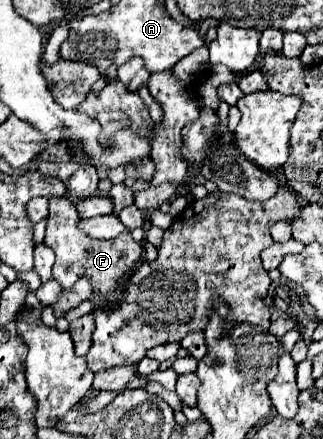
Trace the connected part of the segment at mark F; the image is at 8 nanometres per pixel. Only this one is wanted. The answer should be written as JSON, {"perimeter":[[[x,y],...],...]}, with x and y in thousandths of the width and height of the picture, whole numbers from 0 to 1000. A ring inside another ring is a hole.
{"perimeter":[[[155,449],[149,458],[155,458],[155,490],[142,513],[136,558],[161,563],[161,572],[173,576],[167,636],[192,649],[192,658],[217,658],[248,631],[272,631],[297,667],[310,667],[328,681],[359,681],[384,658],[384,645],[396,640],[402,617],[427,608],[440,590],[440,576],[446,576],[440,558],[402,540],[402,526],[384,526],[365,544],[347,544],[347,549],[285,544],[241,522],[241,481],[217,453]]]}

